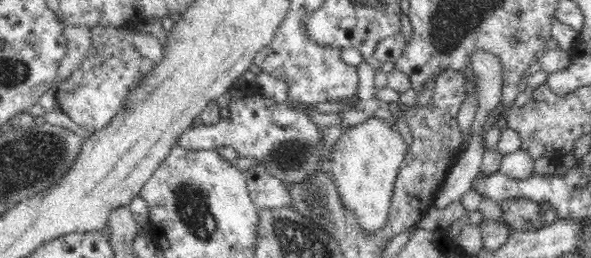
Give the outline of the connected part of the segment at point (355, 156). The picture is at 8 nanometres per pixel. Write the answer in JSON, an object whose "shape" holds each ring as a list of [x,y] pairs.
{"shape":[[[370,119],[358,126],[346,128],[330,151],[331,174],[339,198],[365,232],[377,232],[389,219],[391,198],[401,163],[408,154],[401,132],[385,121]]]}

